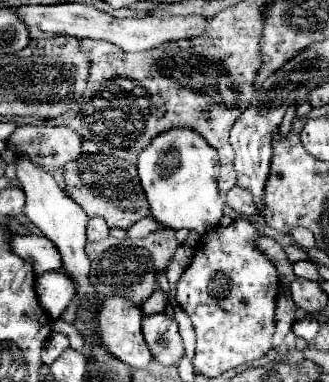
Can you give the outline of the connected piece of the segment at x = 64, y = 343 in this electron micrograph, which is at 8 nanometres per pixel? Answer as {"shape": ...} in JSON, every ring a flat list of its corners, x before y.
{"shape":[[52,332,51,337,43,348,41,359,45,365,50,366,57,357,70,346,68,337,59,332]]}

